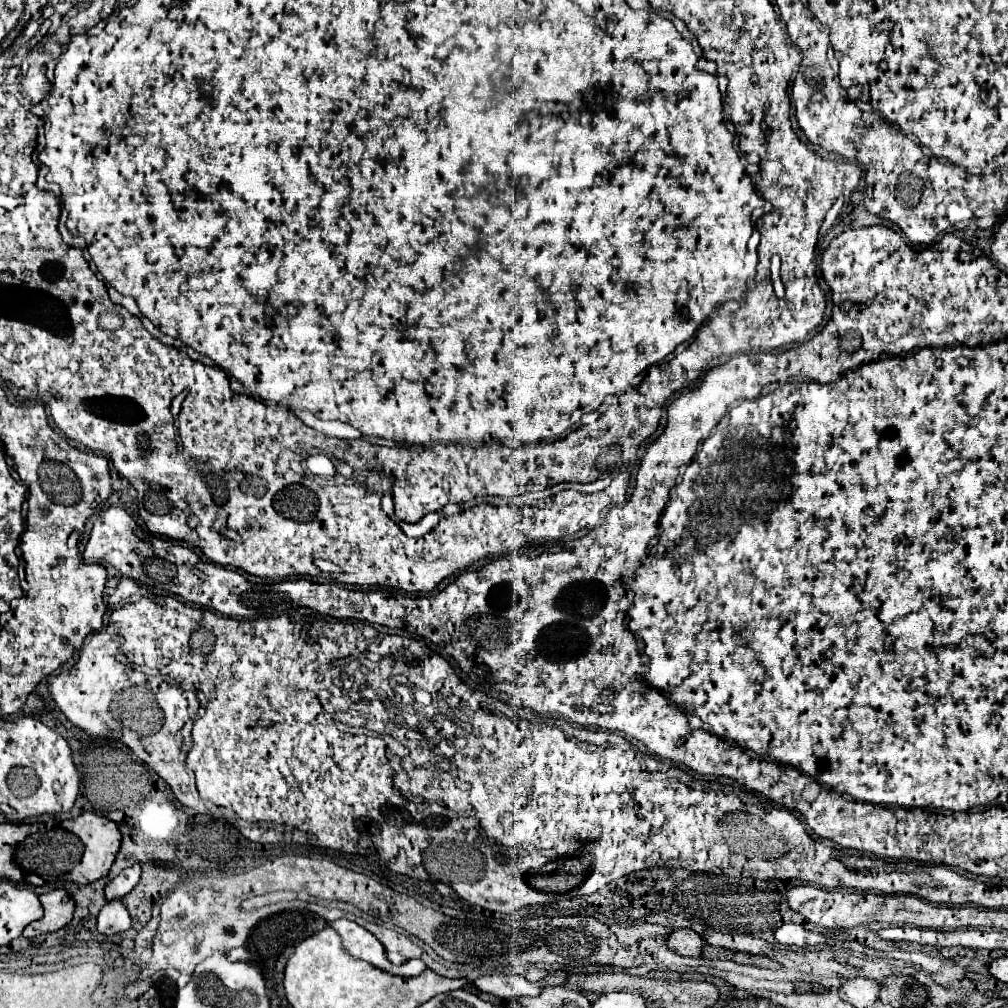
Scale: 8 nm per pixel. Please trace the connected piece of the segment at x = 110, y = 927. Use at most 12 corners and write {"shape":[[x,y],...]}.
{"shape":[[119,898],[109,900],[97,916],[105,936],[131,928]]}

